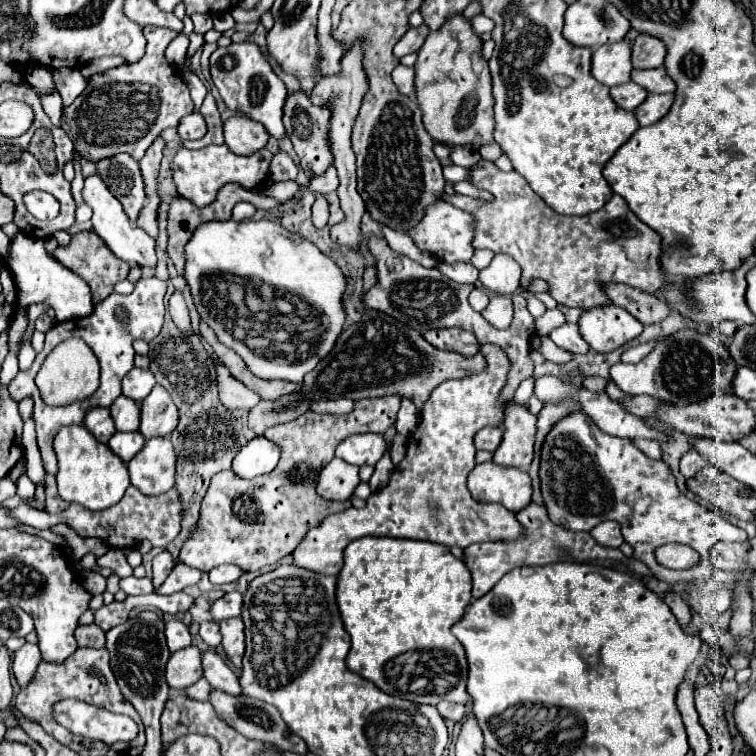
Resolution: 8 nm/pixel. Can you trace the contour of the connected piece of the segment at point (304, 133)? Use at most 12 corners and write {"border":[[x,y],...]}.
{"border":[[305,92],[285,102],[299,166],[309,178],[333,164],[327,140],[331,112]]}

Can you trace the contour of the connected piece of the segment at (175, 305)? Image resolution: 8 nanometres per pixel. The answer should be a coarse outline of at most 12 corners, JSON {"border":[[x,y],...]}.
{"border":[[181,292],[169,300],[169,314],[179,330],[191,330],[189,310]]}

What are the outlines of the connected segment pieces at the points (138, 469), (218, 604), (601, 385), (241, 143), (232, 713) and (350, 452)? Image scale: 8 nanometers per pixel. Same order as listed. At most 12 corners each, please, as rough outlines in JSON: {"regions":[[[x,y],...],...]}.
{"regions":[[[151,438],[129,462],[131,484],[157,496],[175,484],[169,438]],[[229,592],[215,600],[209,614],[215,622],[241,616],[243,596]],[[585,376],[583,388],[605,392],[607,378]],[[247,116],[225,120],[233,154],[265,148],[269,132]],[[211,690],[215,714],[251,740],[307,754],[307,744],[255,698]],[[357,434],[335,456],[355,466],[375,466],[387,450],[381,434]]]}

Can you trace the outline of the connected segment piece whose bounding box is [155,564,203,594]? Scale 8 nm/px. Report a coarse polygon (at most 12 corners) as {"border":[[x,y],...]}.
{"border":[[173,568],[155,594],[175,594],[201,580],[201,570]]}

